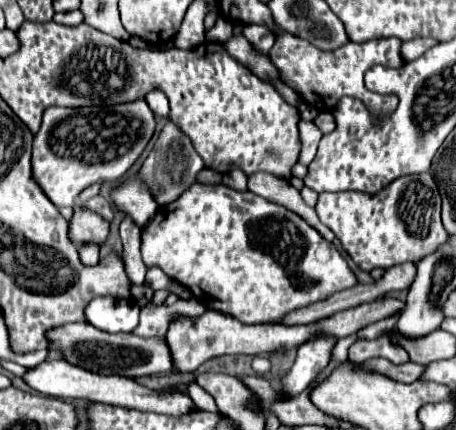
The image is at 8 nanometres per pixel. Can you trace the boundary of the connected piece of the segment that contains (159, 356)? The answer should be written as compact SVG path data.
M69 323L59 329L49 331L51 347L49 349L63 349L65 361L89 369L93 373L103 375L125 375L125 377L143 377L151 373L161 373L173 367L167 341L163 339L141 339L131 333L105 333L95 329L89 323Z

